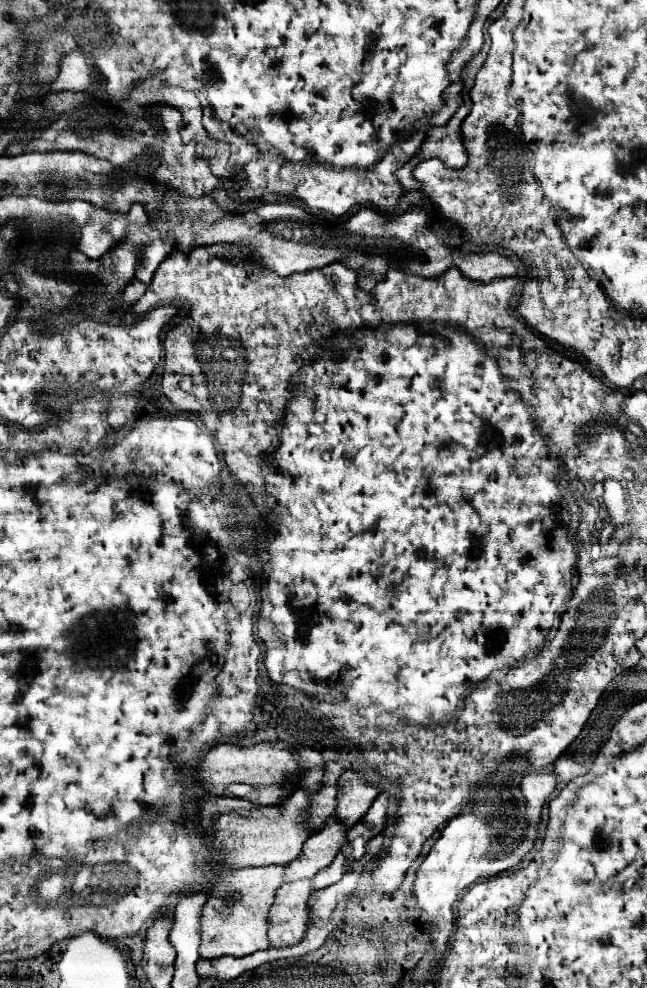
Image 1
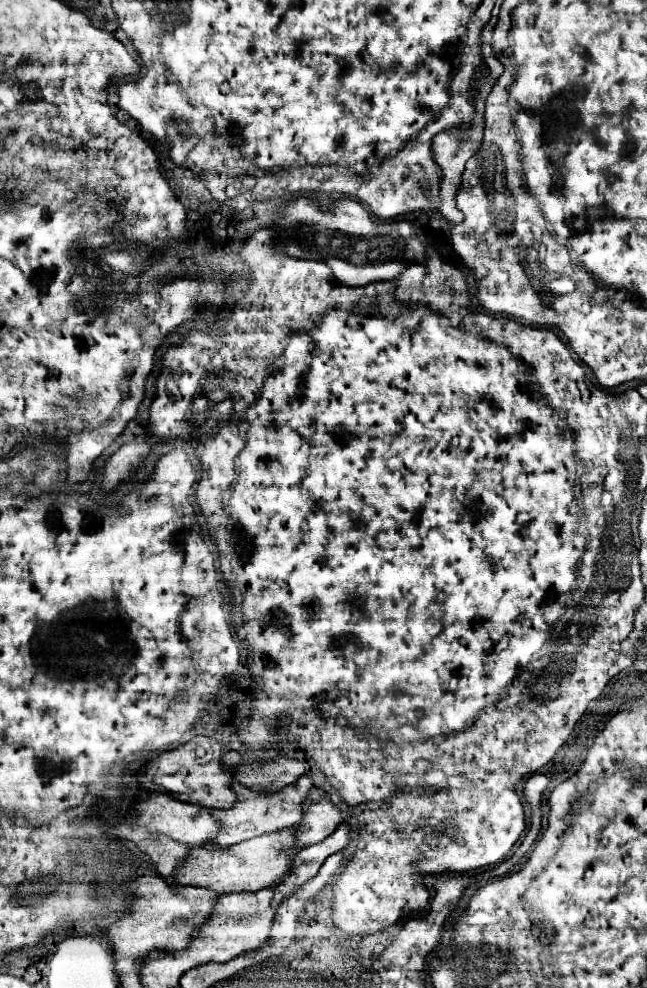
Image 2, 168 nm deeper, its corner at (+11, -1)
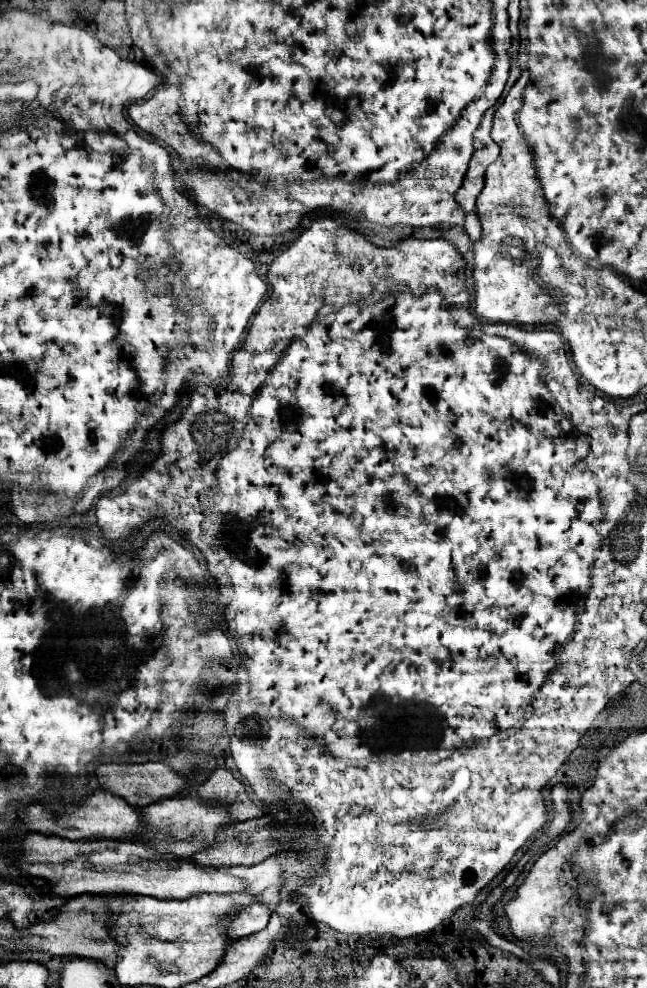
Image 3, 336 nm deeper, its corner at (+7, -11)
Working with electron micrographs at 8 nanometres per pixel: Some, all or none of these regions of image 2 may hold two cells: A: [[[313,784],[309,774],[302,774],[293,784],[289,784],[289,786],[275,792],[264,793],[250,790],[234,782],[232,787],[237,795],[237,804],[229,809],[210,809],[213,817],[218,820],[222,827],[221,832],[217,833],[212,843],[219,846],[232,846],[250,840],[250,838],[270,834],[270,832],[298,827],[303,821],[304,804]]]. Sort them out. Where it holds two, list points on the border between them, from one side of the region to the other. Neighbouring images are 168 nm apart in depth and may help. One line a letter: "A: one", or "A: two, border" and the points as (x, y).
A: one

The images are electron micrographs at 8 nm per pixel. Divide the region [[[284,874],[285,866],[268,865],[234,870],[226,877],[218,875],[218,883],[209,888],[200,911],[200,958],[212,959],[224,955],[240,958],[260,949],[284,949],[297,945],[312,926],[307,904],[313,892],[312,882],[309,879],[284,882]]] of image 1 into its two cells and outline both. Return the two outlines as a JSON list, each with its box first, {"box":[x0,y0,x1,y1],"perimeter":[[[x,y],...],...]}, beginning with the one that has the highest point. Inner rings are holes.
[{"box":[200,865,285,959],"perimeter":[[[268,865],[263,867],[247,867],[234,870],[230,875],[219,876],[214,887],[209,888],[200,911],[200,958],[212,959],[220,956],[245,957],[265,949],[270,945],[268,940],[268,915],[274,901],[276,889],[284,884],[285,866]]]},{"box":[268,880,313,949],"perimeter":[[[311,880],[284,882],[276,889],[268,915],[268,940],[271,948],[284,949],[297,945],[311,928],[308,900],[313,892]]]}]

